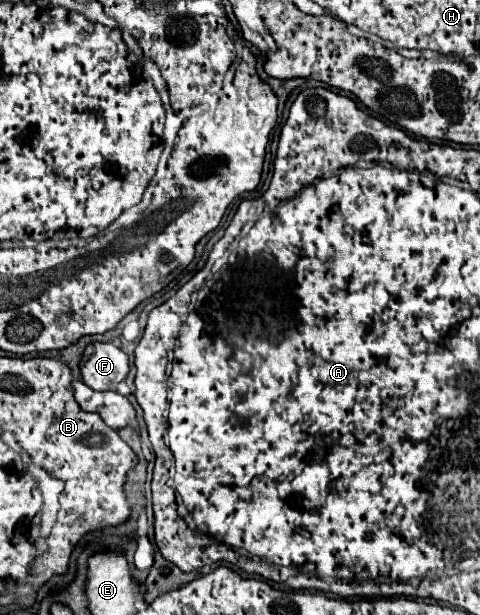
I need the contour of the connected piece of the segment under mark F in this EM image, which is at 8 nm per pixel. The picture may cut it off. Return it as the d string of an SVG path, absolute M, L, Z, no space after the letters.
M93 342L83 350L79 368L81 380L93 390L115 390L129 372L129 358L111 342Z

